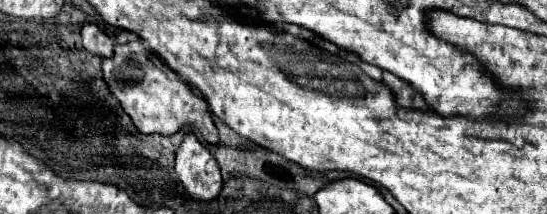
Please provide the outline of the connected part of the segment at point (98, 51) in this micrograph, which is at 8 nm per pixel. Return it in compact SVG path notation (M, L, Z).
M85 23L81 29L81 37L85 51L99 57L113 57L113 39L107 33L103 33L95 23Z

